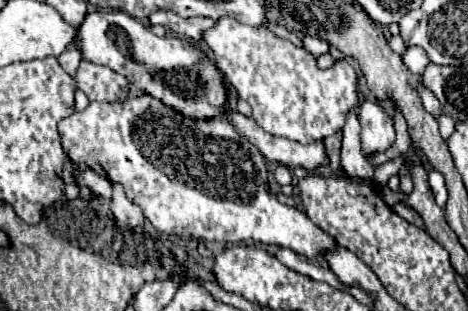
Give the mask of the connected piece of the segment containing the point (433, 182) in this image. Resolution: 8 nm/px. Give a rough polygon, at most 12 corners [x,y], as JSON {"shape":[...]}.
{"shape":[[428,170],[428,182],[434,198],[444,206],[448,194],[442,174]]}

